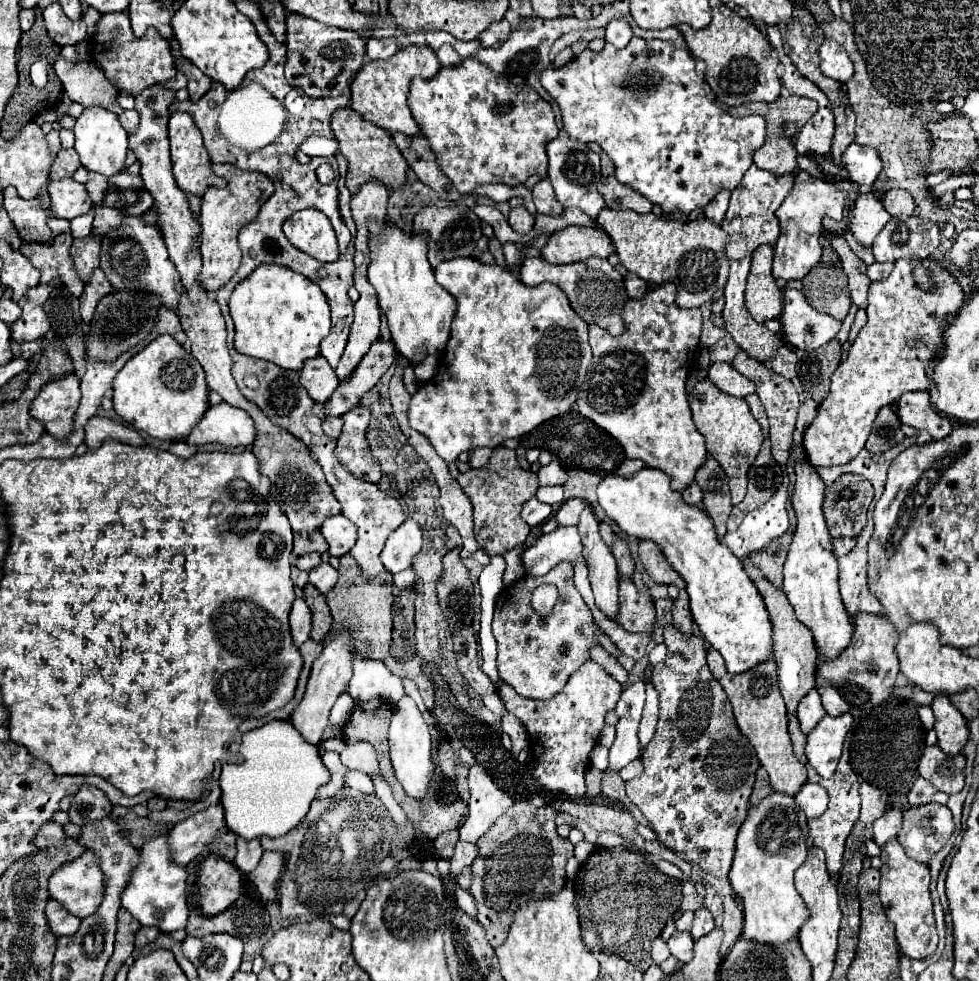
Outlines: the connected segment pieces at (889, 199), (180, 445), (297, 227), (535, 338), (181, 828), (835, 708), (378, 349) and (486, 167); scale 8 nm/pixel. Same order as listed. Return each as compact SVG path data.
M890 189L886 191L884 199L884 209L892 215L892 217L910 217L914 213L914 199L908 191L904 189Z
M174 441L170 445L170 453L178 455L178 457L192 457L196 453L196 447L194 445L188 445L186 441Z
M296 211L286 219L284 235L296 249L318 261L336 261L340 257L334 229L322 211Z
M472 257L444 261L436 269L436 281L458 301L458 313L452 321L452 337L446 353L440 357L438 373L428 385L418 385L410 401L410 427L420 431L436 453L446 461L456 461L468 441L478 447L498 447L510 437L522 437L540 423L564 415L578 399L582 381L590 369L592 351L588 345L588 325L568 303L566 293L554 283L528 287L500 265L484 265Z
M220 803L210 805L208 809L198 811L188 819L180 821L172 827L168 835L174 861L188 865L198 855L202 855L208 849L208 845L224 833L224 829L228 827Z
M860 613L854 617L854 641L850 649L846 649L846 653L842 653L838 661L826 661L826 665L818 665L816 671L816 689L830 717L838 717L844 713L862 715L888 699L898 675L898 657L894 647L896 629L890 621L880 615L868 613Z
M392 341L372 343L370 351L362 357L362 361L352 371L352 375L340 381L338 389L322 405L324 419L342 417L350 409L354 409L360 403L362 395L370 391L380 381L380 377L390 369L390 365L394 363L394 355L396 355L396 349Z
M466 57L458 65L442 67L432 79L414 77L410 83L408 105L420 133L430 141L430 149L434 151L440 169L460 193L472 193L474 187L488 183L504 183L512 187L524 183L532 175L540 175L540 179L546 177L546 145L558 135L558 125L552 105L544 101L526 79L496 73L476 57Z

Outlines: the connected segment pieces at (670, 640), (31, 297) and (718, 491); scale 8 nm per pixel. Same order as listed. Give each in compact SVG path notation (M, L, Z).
M670 625L664 629L664 643L668 657L654 665L650 675L660 697L656 735L642 755L644 773L626 783L626 795L650 821L662 845L686 855L706 873L726 877L760 761L736 727L732 705L706 665L704 639L676 633Z
M54 279L50 285L38 285L38 287L30 289L30 293L26 293L26 297L20 299L20 303L24 303L24 311L10 325L12 339L16 343L36 341L50 329L50 321L46 319L46 313L44 313L44 301L48 299L48 295L50 295L52 287L56 287L56 283L60 283L60 279Z
M708 457L706 463L696 473L696 483L704 491L704 509L714 521L716 535L722 539L726 535L726 519L732 511L728 477L714 457Z

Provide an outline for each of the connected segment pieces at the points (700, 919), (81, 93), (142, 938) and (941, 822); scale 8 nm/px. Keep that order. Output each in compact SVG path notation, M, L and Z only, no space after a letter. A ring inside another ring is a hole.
M706 907L694 911L694 925L692 925L692 931L690 931L694 941L700 939L702 935L710 933L712 929L714 929L714 917L712 917L712 913Z
M58 59L54 63L54 71L64 85L64 93L72 101L82 103L84 107L100 105L116 115L122 113L120 105L116 103L117 87L107 80L95 61L87 60L74 65L66 59Z
M140 927L138 937L136 937L136 947L142 949L142 947L154 943L158 939L158 935L160 935L160 929L156 929L156 927Z
M926 803L904 811L902 831L898 841L906 849L906 855L928 863L954 833L952 811L940 803Z

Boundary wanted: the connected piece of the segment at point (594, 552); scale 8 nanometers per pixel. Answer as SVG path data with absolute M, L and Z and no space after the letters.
M590 507L584 509L578 523L578 533L584 545L584 557L590 569L590 585L598 609L602 609L610 619L618 611L618 569L610 547L602 541L598 533L598 521Z

